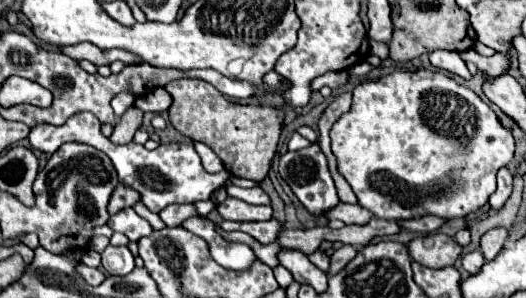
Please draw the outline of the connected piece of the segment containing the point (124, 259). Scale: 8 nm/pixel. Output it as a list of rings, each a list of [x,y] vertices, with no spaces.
[[[107,246],[101,258],[101,264],[109,274],[129,274],[135,268],[135,258],[127,246]]]

